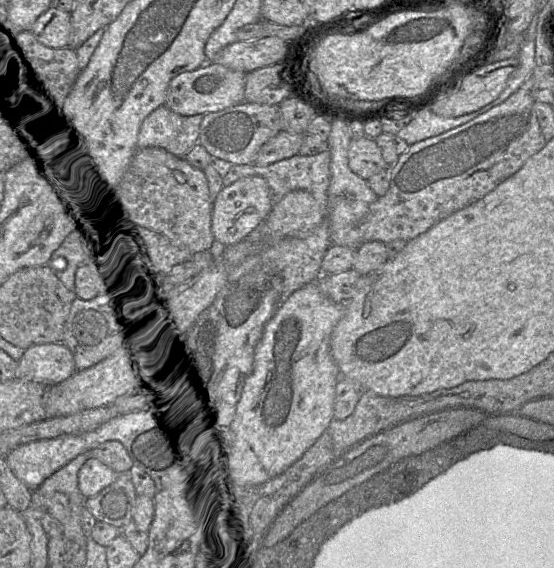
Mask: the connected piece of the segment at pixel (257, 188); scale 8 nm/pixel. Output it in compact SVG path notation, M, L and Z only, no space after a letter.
M243 177L224 186L212 204L211 231L214 240L225 247L239 243L265 221L271 209L270 188L263 177Z

